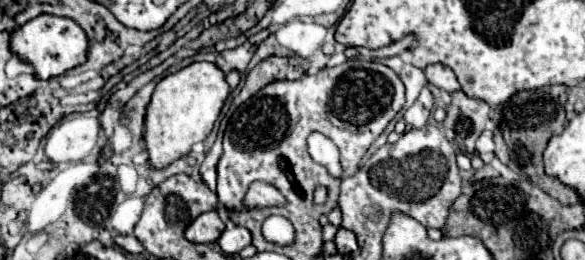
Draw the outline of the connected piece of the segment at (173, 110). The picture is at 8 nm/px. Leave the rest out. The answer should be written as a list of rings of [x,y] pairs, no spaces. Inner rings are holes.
[[[194,62],[174,74],[162,78],[146,106],[144,116],[144,142],[150,168],[162,170],[174,160],[186,156],[196,142],[206,140],[212,126],[230,94],[224,72],[218,72],[210,62]]]

